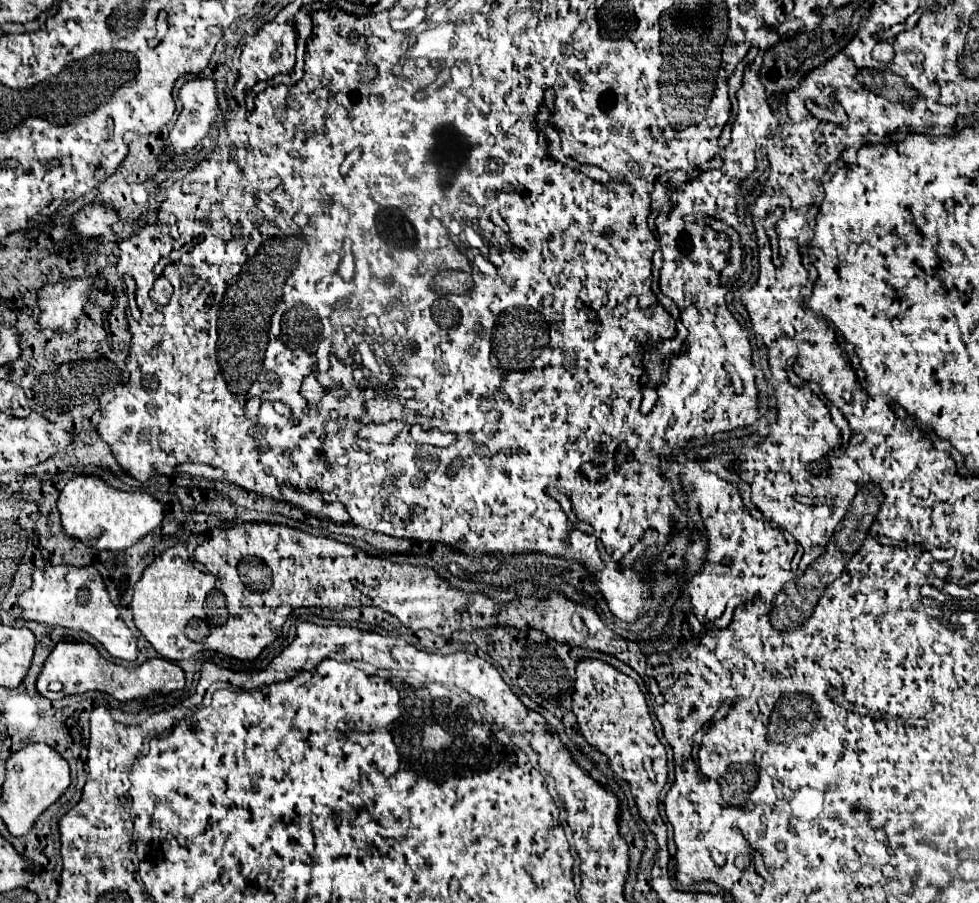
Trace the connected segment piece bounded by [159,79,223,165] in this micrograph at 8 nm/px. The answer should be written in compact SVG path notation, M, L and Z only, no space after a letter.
M195 79L195 81L187 81L181 91L179 91L179 99L183 103L183 109L175 121L175 129L169 133L169 153L161 157L161 165L167 165L175 155L187 153L187 149L195 147L203 137L207 137L207 133L211 131L213 123L217 117L223 117L223 111L217 109L217 97L215 97L215 81L213 79Z

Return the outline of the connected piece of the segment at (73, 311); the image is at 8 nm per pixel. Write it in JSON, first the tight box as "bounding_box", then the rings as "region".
{"bounding_box":[39,279,93,331],"region":[[[65,279],[39,291],[41,317],[39,325],[53,331],[71,331],[75,317],[83,313],[85,299],[93,287],[93,279]]]}

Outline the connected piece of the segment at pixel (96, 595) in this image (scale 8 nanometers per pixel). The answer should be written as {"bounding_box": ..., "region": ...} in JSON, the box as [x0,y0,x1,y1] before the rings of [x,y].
{"bounding_box":[19,565,137,661],"region":[[[47,565],[33,571],[33,585],[19,597],[19,607],[23,611],[21,619],[35,621],[53,627],[67,627],[73,631],[83,631],[95,637],[111,657],[125,661],[137,659],[137,643],[129,627],[119,617],[119,611],[111,603],[101,573],[97,569],[75,569],[69,565]]]}

